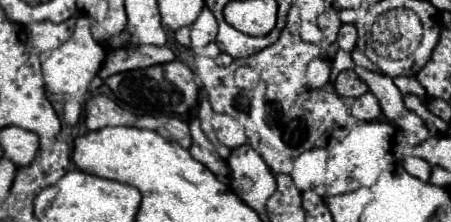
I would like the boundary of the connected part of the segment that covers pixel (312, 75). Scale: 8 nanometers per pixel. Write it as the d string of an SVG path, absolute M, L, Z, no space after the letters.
M324 55L316 57L314 61L310 61L308 71L306 71L308 83L312 87L324 87L328 83L328 79L330 79L330 67L332 67L332 63Z

